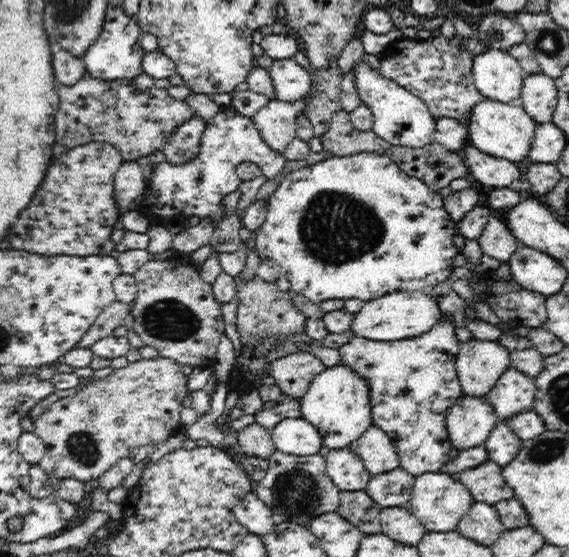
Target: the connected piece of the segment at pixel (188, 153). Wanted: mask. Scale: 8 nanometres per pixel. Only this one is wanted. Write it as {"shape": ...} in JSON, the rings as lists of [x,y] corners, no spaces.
{"shape":[[[198,114],[182,121],[169,135],[168,144],[163,153],[170,163],[191,161],[199,151],[201,135],[205,130],[205,121]]]}

